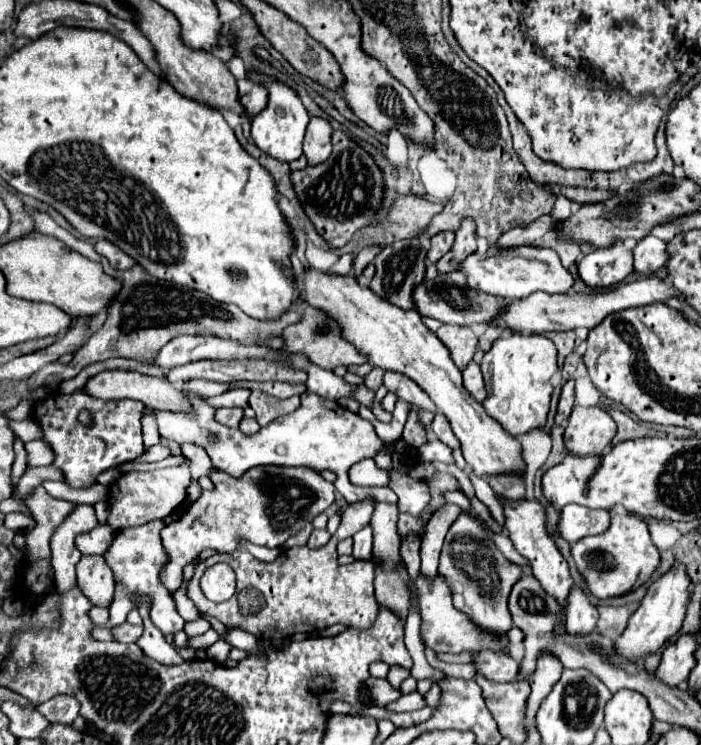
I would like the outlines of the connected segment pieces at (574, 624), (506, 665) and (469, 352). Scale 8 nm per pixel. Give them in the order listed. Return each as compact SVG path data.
M572 585L570 589L570 599L566 599L566 631L570 635L576 633L590 633L596 629L596 621L598 621L598 611L596 607L590 603L588 595Z
M480 651L476 655L478 673L492 681L514 681L520 663L508 651Z
M442 325L436 331L438 339L448 347L452 361L460 367L466 369L466 365L472 361L476 353L478 339L472 333L470 327L456 327L456 325Z

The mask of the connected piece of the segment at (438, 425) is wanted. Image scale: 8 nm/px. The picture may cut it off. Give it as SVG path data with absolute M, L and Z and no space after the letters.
M438 413L438 415L434 417L434 421L432 421L432 431L434 431L434 435L436 435L442 443L446 443L450 449L458 449L458 447L460 447L458 439L454 437L454 433L452 433L452 429L450 429L448 419L446 419L442 413Z

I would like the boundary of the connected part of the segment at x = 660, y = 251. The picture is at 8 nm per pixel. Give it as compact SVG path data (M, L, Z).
M652 235L642 239L634 247L634 271L642 273L642 275L656 273L660 267L664 267L668 263L666 247L668 247L666 241L652 237Z

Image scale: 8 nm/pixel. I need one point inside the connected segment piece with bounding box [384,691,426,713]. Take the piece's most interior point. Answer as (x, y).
(414, 701)

